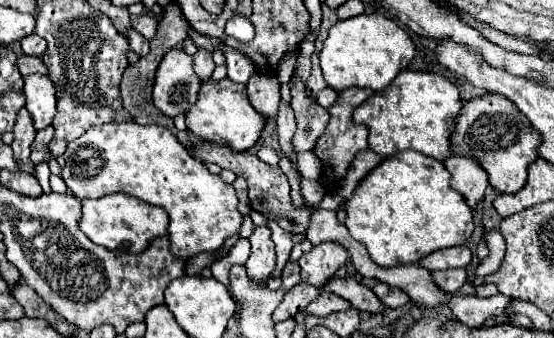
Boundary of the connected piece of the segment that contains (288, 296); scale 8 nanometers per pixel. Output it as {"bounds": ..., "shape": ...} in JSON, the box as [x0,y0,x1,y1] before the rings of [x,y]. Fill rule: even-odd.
{"bounds":[273,283,319,321],"shape":[[[299,283],[293,289],[289,289],[283,297],[283,301],[279,303],[279,307],[273,311],[273,321],[285,321],[289,317],[293,317],[297,311],[303,311],[311,301],[315,301],[315,297],[319,297],[319,289],[311,287],[307,283]]]}

